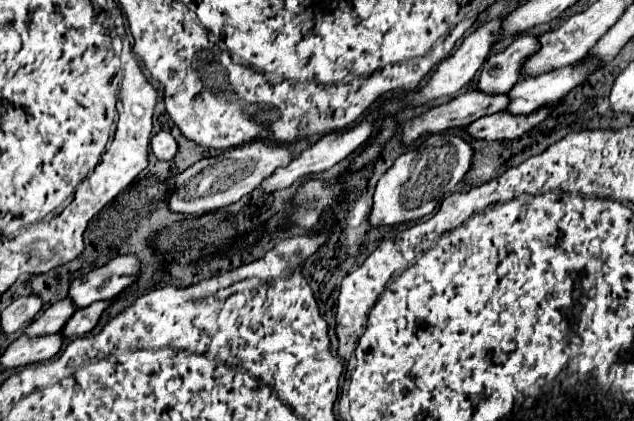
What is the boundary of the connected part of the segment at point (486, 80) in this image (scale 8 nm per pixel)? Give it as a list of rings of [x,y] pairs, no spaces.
[[[520,34],[506,50],[492,54],[484,62],[484,70],[478,78],[478,88],[490,94],[510,92],[512,86],[520,80],[520,68],[528,56],[540,48],[538,34]]]

